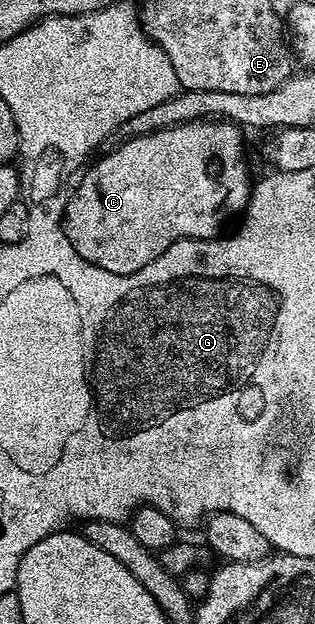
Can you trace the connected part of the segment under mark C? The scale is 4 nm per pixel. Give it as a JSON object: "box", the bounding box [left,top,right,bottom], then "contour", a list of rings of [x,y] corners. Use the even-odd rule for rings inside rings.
{"box":[63,121,251,275],"contour":[[[188,121],[163,131],[130,137],[108,150],[104,154],[106,157],[98,156],[80,174],[77,190],[68,194],[65,203],[63,224],[71,247],[75,247],[87,263],[95,263],[103,267],[103,271],[131,275],[159,259],[159,255],[177,241],[207,241],[218,236],[224,230],[221,228],[225,220],[236,213],[238,216],[249,203],[251,180],[241,133],[242,130],[232,121]]]}

